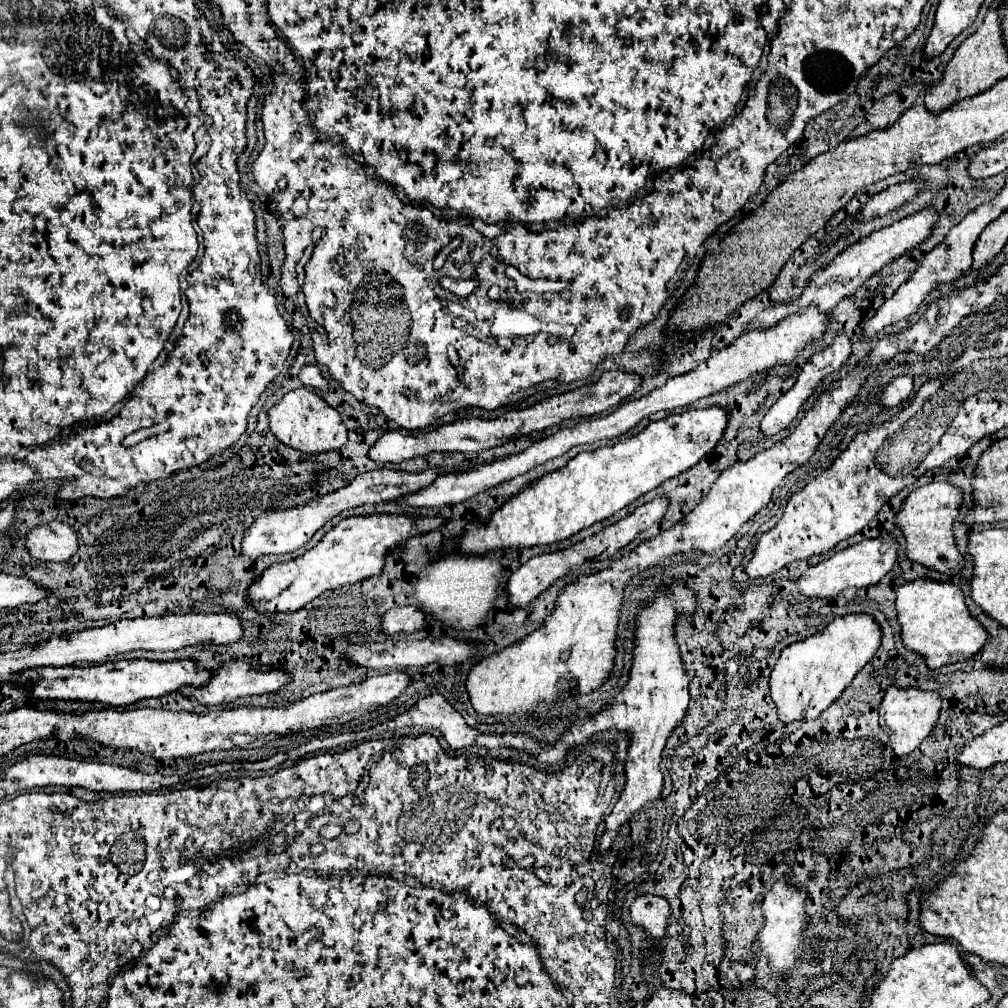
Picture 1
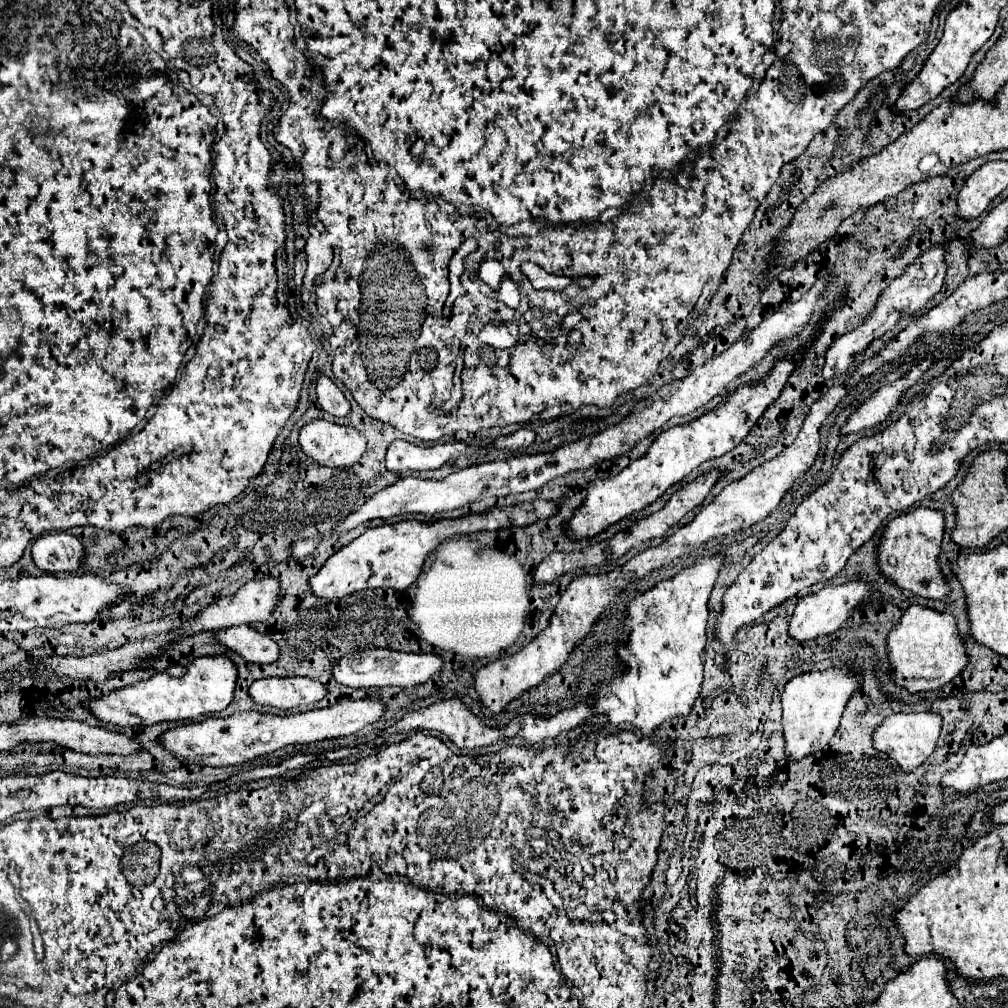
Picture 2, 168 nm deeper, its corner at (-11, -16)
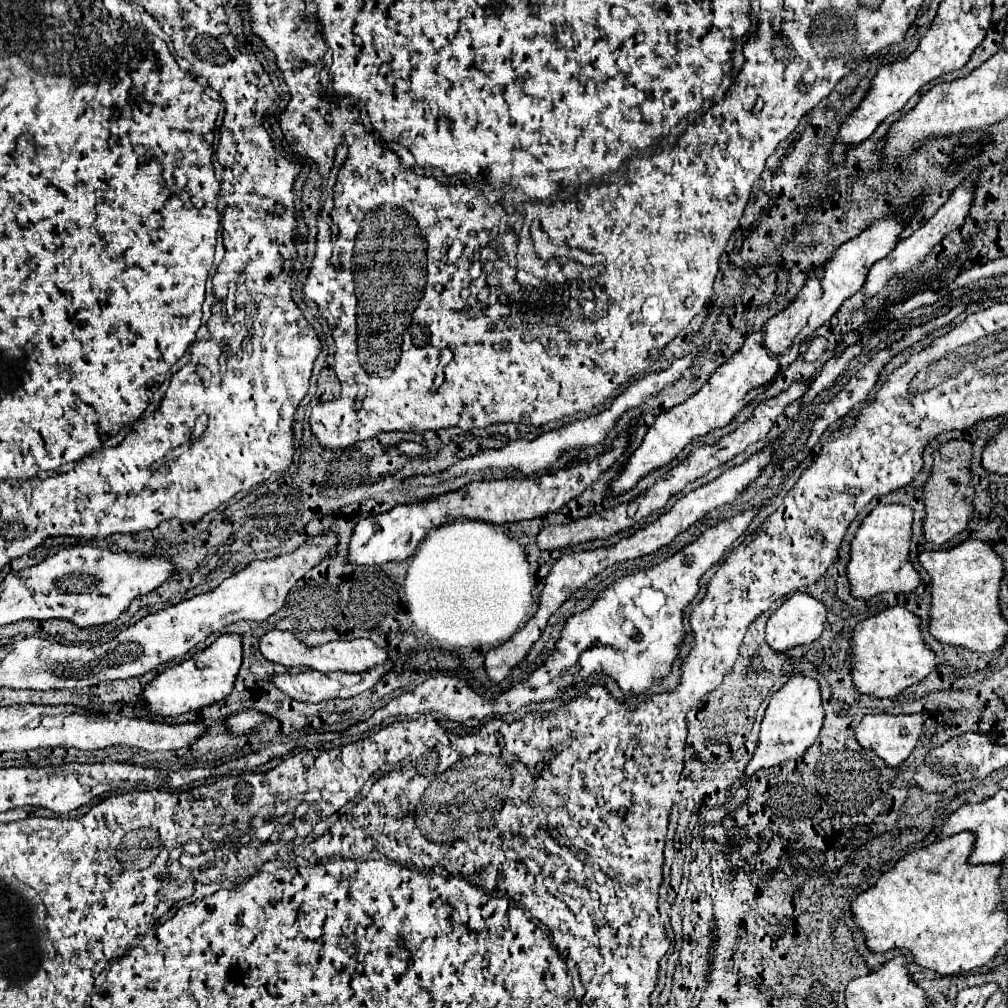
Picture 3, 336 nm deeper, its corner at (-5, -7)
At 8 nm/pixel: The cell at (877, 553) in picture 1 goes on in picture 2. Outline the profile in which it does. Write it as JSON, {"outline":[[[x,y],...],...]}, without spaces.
{"outline":[[[854,580],[854,582],[846,582],[846,584],[830,584],[816,594],[804,596],[796,604],[796,610],[788,622],[788,634],[790,634],[790,638],[794,638],[798,642],[828,636],[828,634],[836,632],[854,614],[854,610],[860,604],[864,604],[868,600],[870,600],[870,586],[862,580]]]}

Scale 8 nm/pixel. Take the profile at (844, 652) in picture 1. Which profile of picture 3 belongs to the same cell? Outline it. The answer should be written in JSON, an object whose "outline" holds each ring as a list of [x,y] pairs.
{"outline":[[[790,677],[788,683],[772,697],[766,709],[758,747],[754,751],[754,757],[746,765],[744,773],[750,777],[762,767],[774,767],[786,759],[802,757],[804,751],[816,741],[822,723],[824,723],[824,707],[822,707],[818,681],[810,677]]]}

